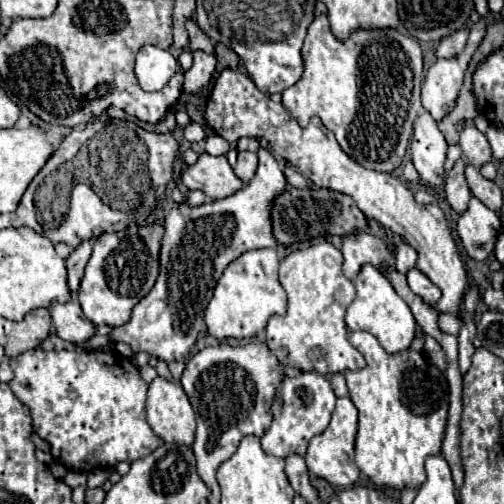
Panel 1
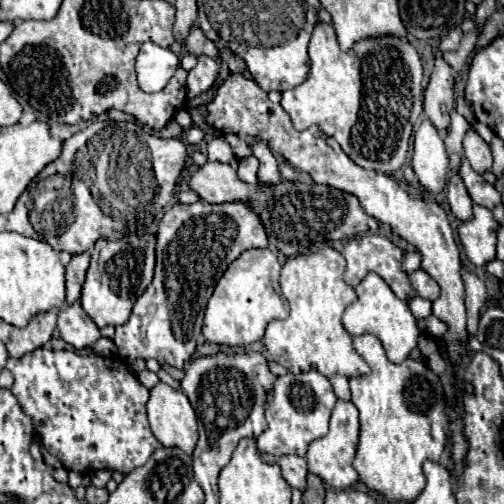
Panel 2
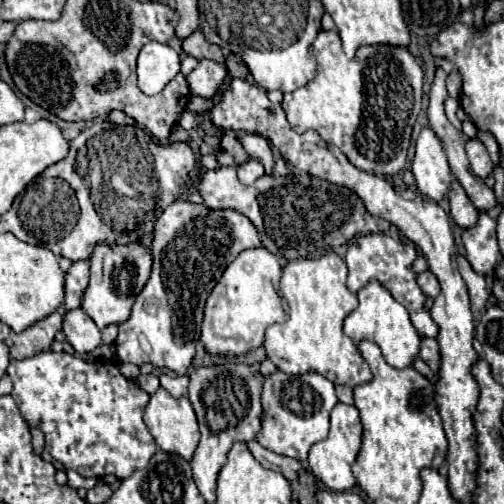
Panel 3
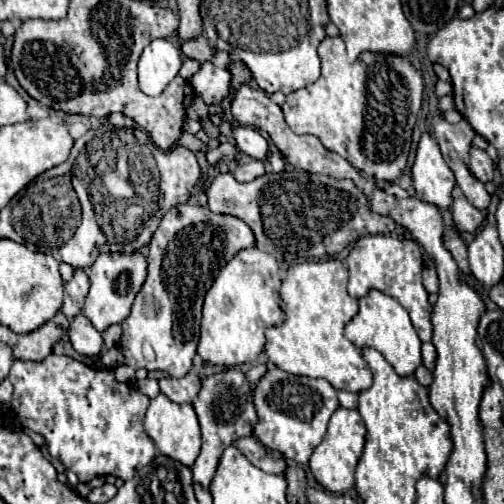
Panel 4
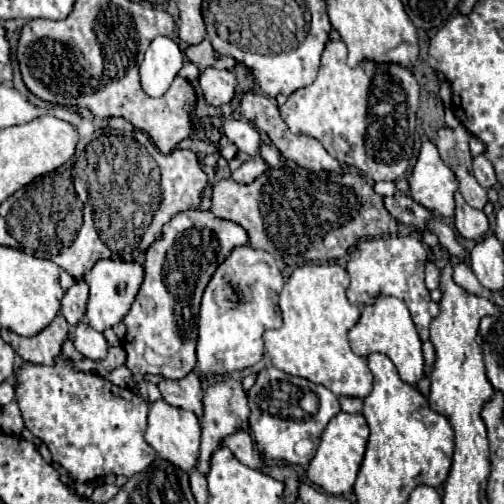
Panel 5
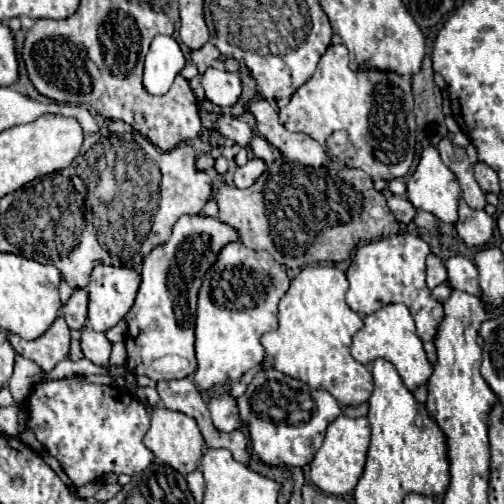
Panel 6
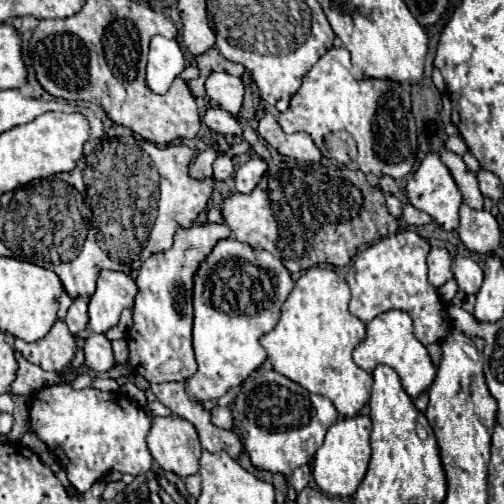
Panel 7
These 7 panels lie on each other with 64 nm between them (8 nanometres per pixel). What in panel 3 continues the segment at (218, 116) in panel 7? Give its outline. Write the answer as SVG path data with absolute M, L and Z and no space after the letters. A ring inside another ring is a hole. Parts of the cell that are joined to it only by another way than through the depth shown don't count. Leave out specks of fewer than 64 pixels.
M240 134L240 142L244 150L250 154L250 158L260 160L264 164L264 172L270 176L274 174L274 158L270 152L270 144L258 136L258 134Z

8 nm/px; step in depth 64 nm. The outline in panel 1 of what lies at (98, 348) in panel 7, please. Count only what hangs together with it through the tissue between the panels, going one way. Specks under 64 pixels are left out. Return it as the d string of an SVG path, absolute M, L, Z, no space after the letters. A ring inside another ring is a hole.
M70 300L64 304L52 302L50 314L52 314L52 324L56 328L56 334L62 340L78 344L78 342L84 342L96 334L94 324L80 312L78 300Z

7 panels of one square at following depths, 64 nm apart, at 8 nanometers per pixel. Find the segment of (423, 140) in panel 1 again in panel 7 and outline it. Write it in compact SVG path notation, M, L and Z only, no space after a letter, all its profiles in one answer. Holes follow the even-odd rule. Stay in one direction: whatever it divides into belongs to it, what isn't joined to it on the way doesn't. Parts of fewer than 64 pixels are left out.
M434 152L426 154L426 158L422 160L418 170L412 174L412 178L406 184L406 196L414 208L430 214L432 220L436 220L444 230L454 230L458 226L458 208L462 204L462 194L450 174L450 170L442 164L438 154L434 154Z

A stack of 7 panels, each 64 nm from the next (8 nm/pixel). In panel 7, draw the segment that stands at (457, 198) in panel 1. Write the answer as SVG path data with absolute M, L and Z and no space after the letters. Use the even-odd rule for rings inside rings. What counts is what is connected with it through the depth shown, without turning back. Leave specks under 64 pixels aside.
M460 206L460 226L458 236L468 250L478 254L494 254L498 250L502 232L496 218L486 210L472 210L470 206Z

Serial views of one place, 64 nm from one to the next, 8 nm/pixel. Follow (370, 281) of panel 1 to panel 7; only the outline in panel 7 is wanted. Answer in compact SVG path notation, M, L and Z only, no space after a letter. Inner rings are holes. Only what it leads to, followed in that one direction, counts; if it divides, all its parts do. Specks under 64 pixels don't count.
M400 310L382 312L380 316L376 316L374 320L370 320L366 324L366 336L354 348L354 362L360 368L364 368L366 372L372 372L376 368L376 364L392 366L398 372L404 390L412 398L416 398L420 392L428 390L434 376L436 376L436 368L434 368L434 364L432 364L432 360L428 356L428 350L414 336L412 318L408 316L408 312L400 312Z

